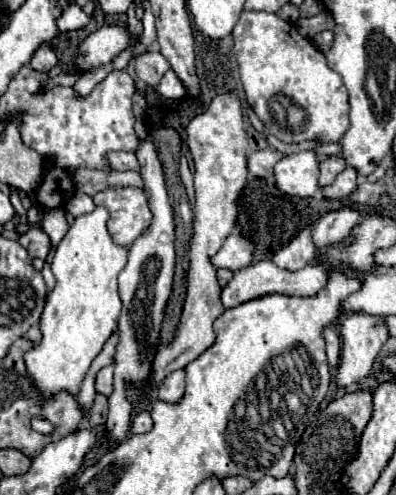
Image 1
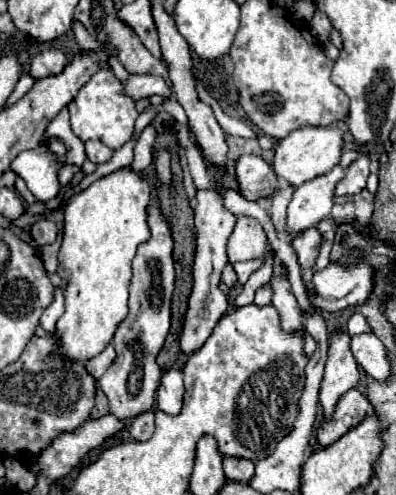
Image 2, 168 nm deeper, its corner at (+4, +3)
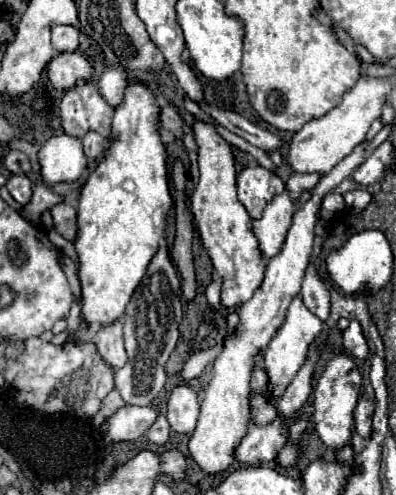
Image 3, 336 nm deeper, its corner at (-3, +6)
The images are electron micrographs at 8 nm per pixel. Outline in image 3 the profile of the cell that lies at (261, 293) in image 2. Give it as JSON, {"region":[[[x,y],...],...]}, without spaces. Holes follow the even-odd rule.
{"region":[[[367,142],[357,146],[329,174],[321,176],[317,186],[311,190],[311,196],[293,214],[293,224],[287,232],[287,240],[285,240],[281,252],[275,254],[267,262],[267,270],[265,270],[265,278],[263,278],[261,286],[255,290],[253,298],[249,302],[241,304],[241,308],[239,308],[241,322],[235,328],[235,332],[229,334],[229,338],[225,340],[223,352],[213,362],[213,376],[211,376],[207,388],[203,390],[199,422],[197,422],[197,428],[189,442],[189,452],[191,452],[193,460],[207,474],[221,474],[235,462],[235,448],[241,442],[241,438],[245,436],[247,426],[249,426],[251,360],[253,360],[255,352],[259,352],[261,348],[265,348],[271,342],[277,328],[285,320],[289,302],[301,290],[303,274],[305,274],[305,268],[309,264],[309,256],[313,250],[313,238],[315,238],[313,228],[315,228],[315,222],[319,220],[319,210],[321,210],[323,198],[331,190],[335,190],[345,178],[349,178],[353,174],[353,170],[365,160],[365,156],[367,156],[365,146],[367,146]]]}

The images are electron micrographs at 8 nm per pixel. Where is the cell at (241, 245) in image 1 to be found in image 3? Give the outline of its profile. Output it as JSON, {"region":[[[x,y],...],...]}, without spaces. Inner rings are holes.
{"region":[[[283,192],[279,196],[275,196],[271,200],[271,204],[267,204],[261,218],[251,220],[251,232],[259,240],[259,250],[261,250],[263,260],[269,260],[271,256],[275,256],[279,252],[279,248],[283,246],[285,234],[291,226],[291,218],[293,218],[291,210],[293,210],[293,202],[291,202],[289,194]]]}

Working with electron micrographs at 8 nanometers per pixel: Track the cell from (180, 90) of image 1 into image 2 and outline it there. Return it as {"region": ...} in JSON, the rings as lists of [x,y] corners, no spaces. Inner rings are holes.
{"region":[[[128,75],[128,79],[120,83],[124,87],[124,95],[128,95],[134,101],[140,101],[152,95],[162,95],[162,97],[172,95],[164,79],[158,75]]]}

